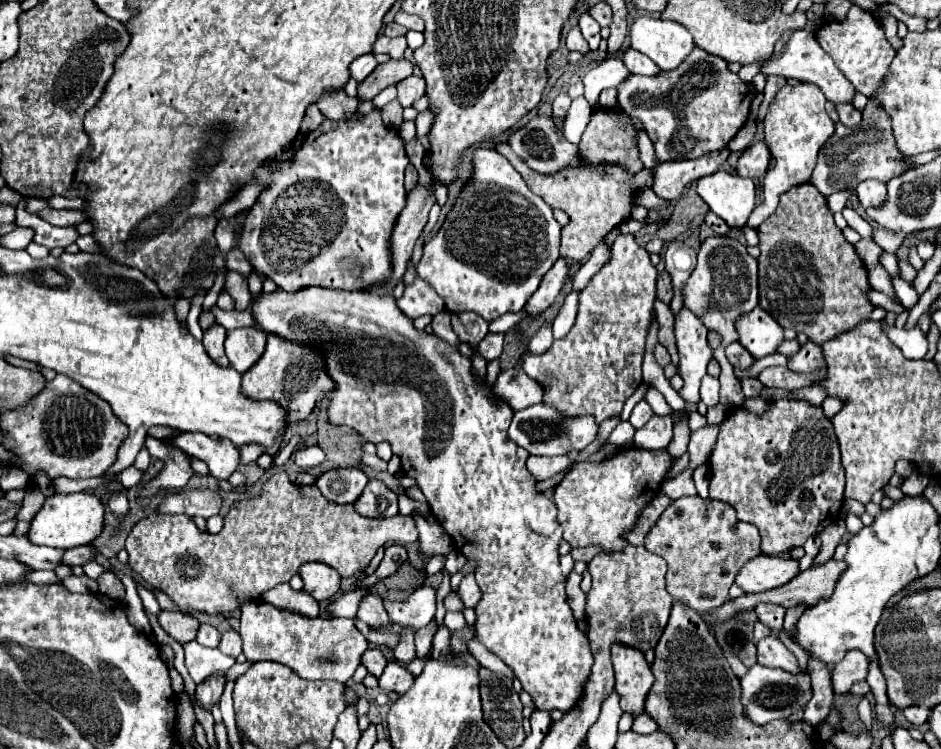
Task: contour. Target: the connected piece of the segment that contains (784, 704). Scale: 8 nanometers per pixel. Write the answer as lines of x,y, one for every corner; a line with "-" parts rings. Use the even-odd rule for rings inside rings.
756,663
754,667
748,669
748,673
740,679
742,687
742,705
744,705
744,715
754,723
754,725
766,725
774,719
788,719
796,711
804,711
808,701
812,699
812,685
810,677
804,675
792,675
782,669
772,669

